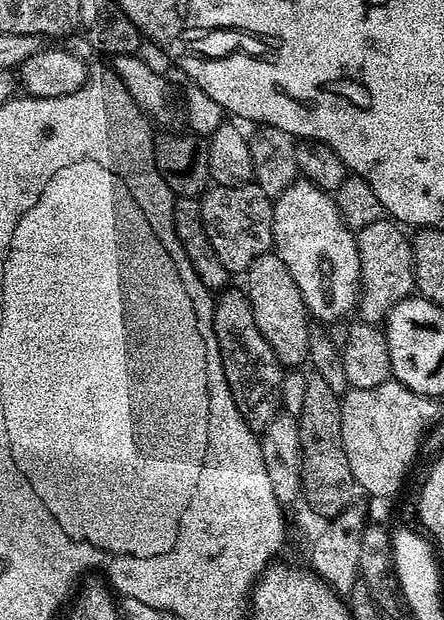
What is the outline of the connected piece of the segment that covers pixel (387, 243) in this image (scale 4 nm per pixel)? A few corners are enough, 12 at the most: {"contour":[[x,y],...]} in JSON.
{"contour":[[383,218],[356,232],[356,316],[381,325],[415,291],[411,237]]}

